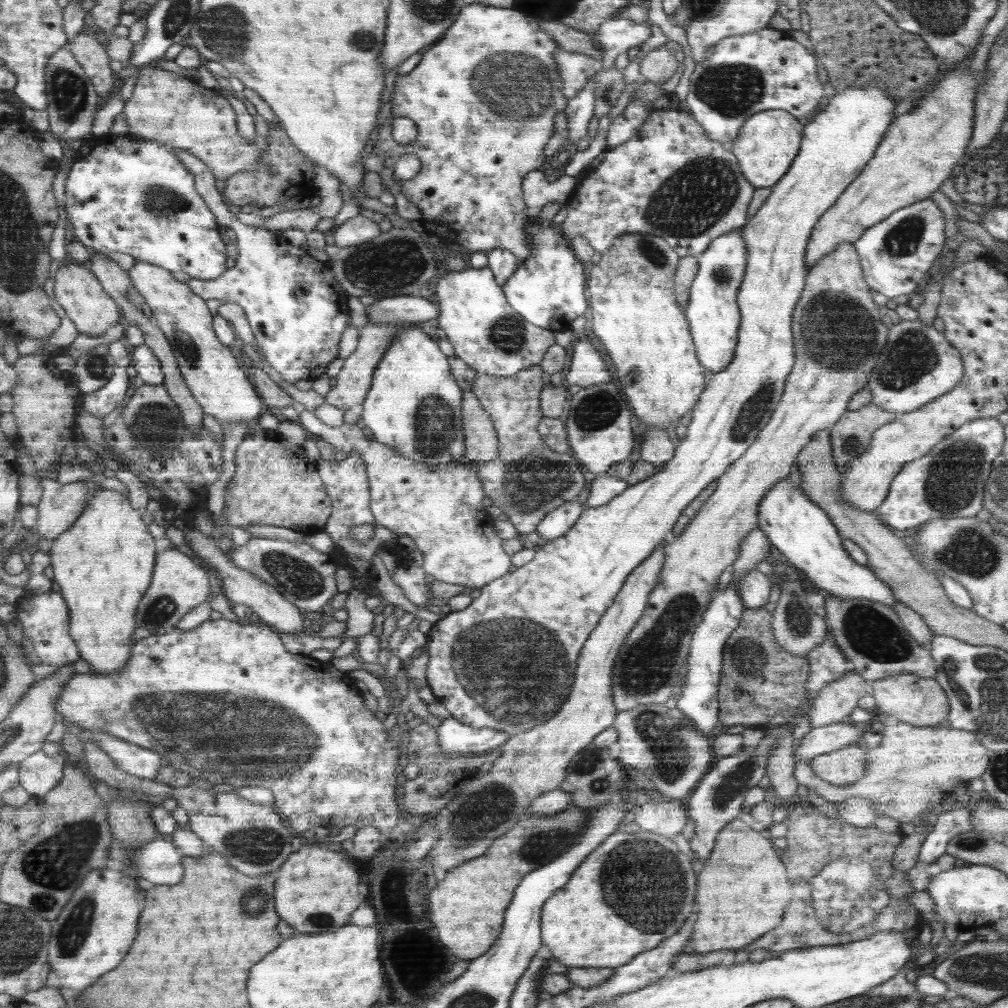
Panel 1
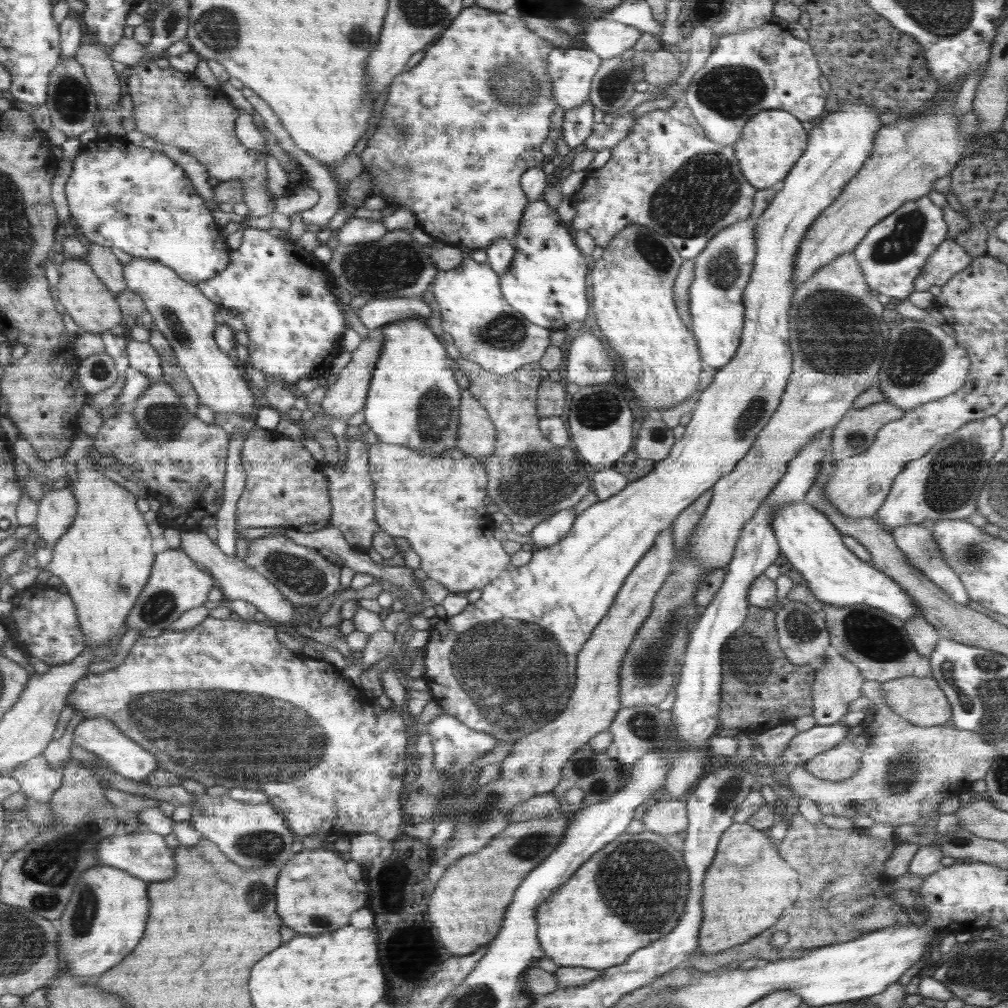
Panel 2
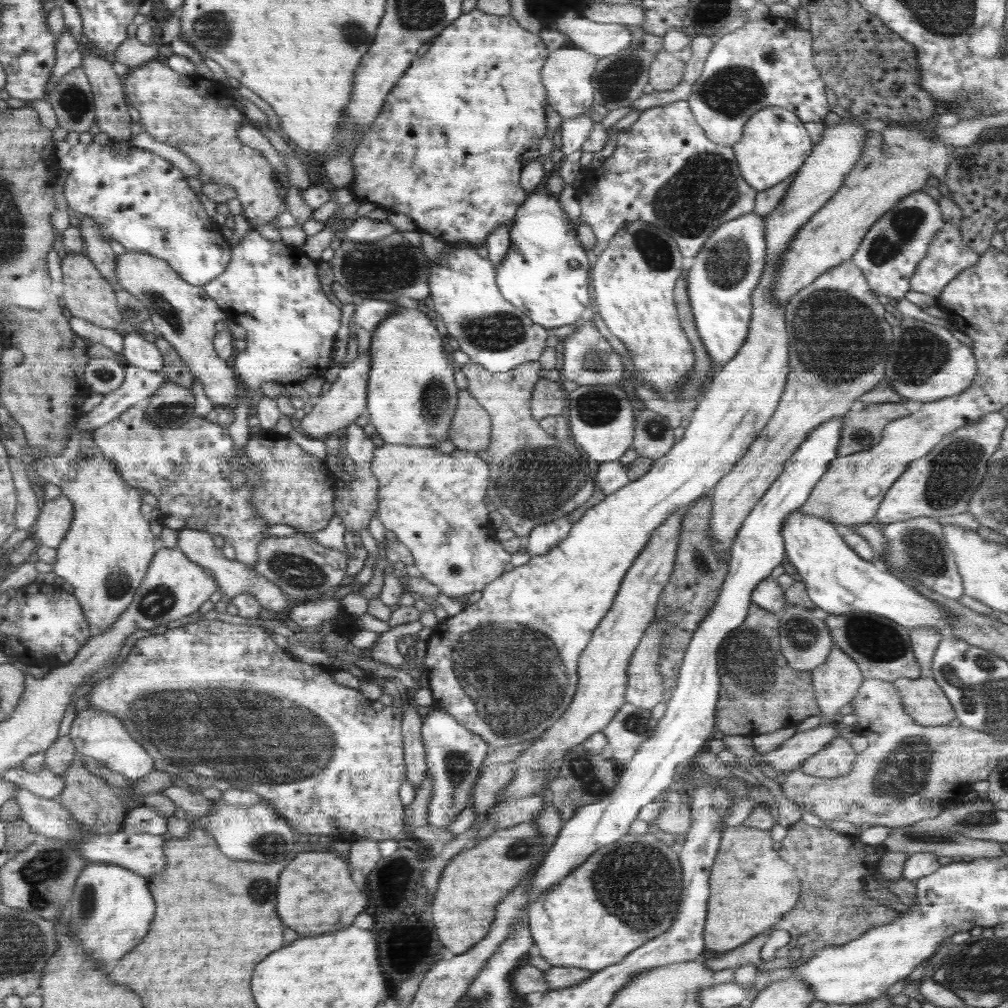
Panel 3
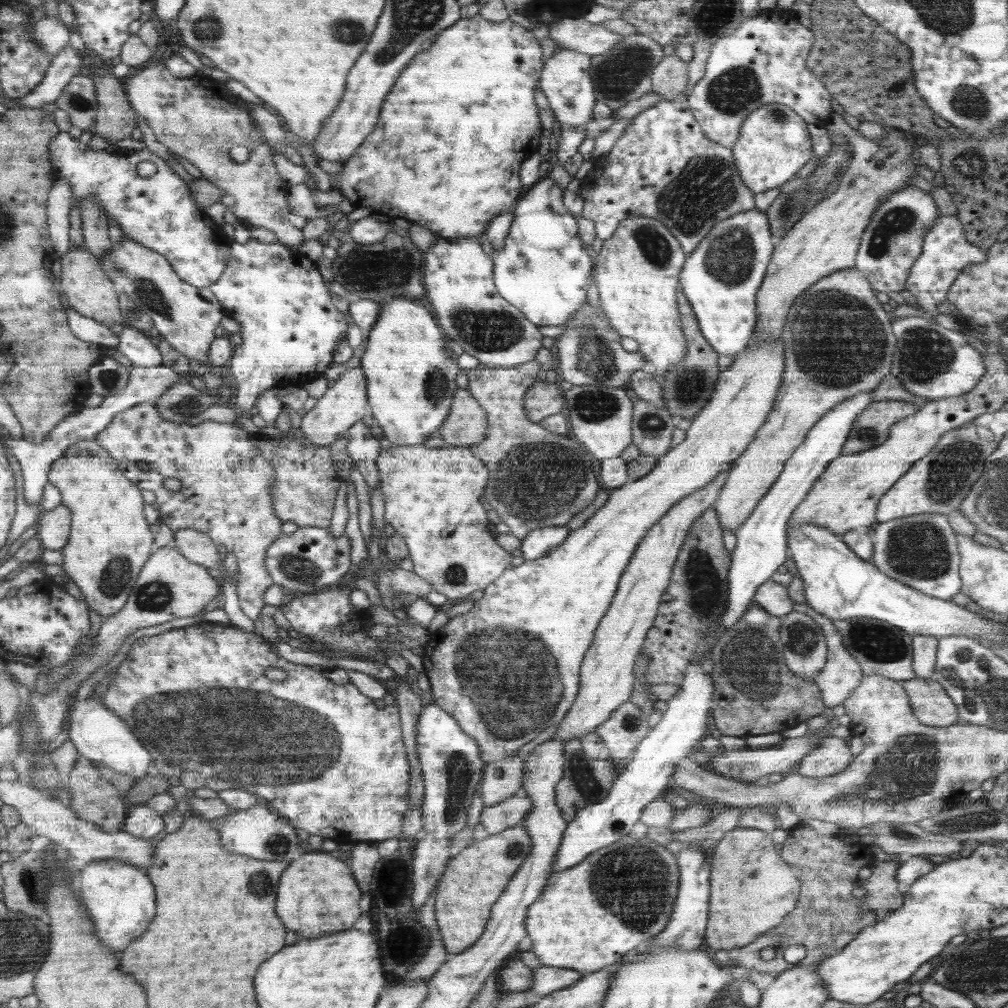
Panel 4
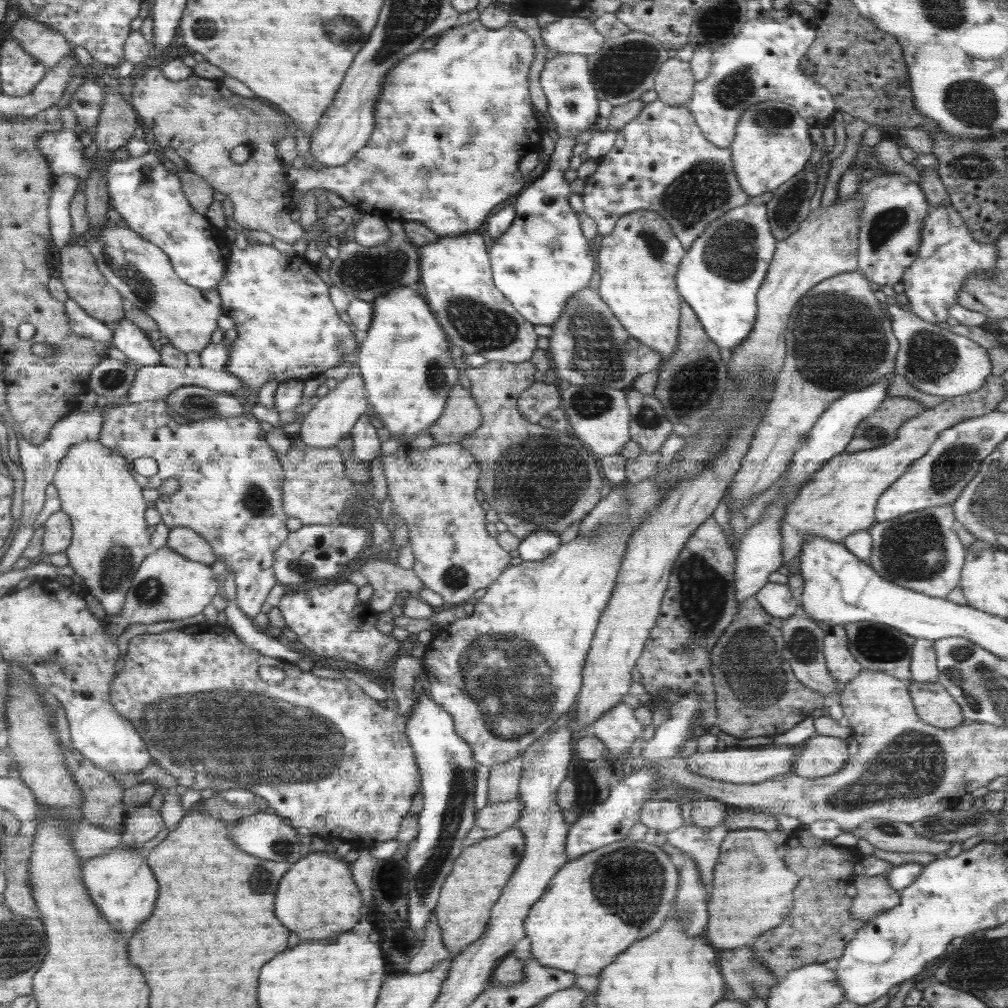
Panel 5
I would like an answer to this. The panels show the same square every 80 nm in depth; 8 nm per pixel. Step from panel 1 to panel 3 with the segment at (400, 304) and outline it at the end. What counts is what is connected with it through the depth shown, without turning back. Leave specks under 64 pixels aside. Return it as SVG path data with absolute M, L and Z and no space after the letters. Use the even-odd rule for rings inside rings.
M363 299L357 302L352 321L364 330L374 332L380 322L384 322L388 315L395 313L399 307L398 302L384 300Z

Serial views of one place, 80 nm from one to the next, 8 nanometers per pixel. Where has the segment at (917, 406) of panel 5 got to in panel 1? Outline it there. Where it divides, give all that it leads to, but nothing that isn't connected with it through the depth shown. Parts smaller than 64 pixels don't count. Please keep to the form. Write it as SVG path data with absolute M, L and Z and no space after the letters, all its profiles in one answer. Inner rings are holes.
M867 405L860 410L847 410L830 427L833 462L841 475L850 470L849 464L860 458L872 440L873 432L898 418L878 406Z

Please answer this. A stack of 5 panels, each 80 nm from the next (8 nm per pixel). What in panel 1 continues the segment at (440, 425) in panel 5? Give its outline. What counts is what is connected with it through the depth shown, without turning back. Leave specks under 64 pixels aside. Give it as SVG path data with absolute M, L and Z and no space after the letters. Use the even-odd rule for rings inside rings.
M471 391L464 392L462 396L462 422L465 427L466 458L470 462L480 464L501 456L500 436L492 416Z

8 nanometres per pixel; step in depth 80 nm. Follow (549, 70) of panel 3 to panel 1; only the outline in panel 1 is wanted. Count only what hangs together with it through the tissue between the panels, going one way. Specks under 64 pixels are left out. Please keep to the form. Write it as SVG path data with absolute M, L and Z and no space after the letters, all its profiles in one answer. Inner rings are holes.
M563 51L553 54L561 78L561 93L574 98L589 81L591 76L602 70L602 61L577 52Z

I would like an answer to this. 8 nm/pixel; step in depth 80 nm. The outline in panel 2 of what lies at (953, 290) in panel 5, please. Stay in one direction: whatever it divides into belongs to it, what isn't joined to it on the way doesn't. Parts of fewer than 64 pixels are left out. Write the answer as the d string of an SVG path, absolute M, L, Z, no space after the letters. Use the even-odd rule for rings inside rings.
M946 237L926 259L920 274L914 279L916 291L937 291L955 274L972 264L973 258L955 241Z

